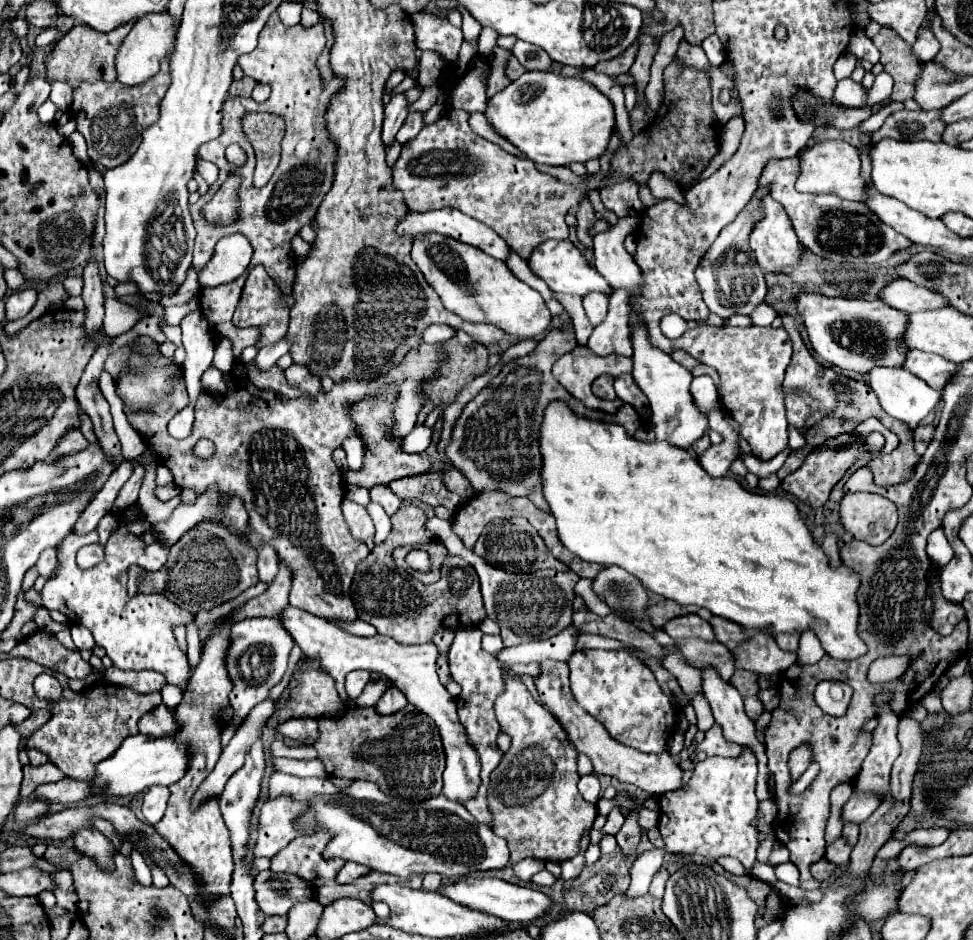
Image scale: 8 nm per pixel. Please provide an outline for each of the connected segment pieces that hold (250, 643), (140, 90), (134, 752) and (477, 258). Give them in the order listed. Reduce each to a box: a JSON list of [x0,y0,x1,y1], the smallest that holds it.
[[226,617,294,719],[70,59,170,169],[96,735,190,797],[412,233,552,339]]

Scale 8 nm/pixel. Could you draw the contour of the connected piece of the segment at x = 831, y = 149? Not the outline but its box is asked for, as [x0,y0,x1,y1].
[796,141,866,201]

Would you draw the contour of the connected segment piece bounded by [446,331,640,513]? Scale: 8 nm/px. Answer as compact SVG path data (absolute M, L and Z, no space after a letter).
M548 331L548 335L536 345L530 355L504 365L500 375L494 377L490 385L462 409L452 427L452 439L446 447L446 455L454 463L454 467L468 477L476 491L502 491L510 497L528 497L538 509L550 513L550 507L544 501L542 493L542 453L538 433L544 409L552 401L564 401L568 409L572 409L576 415L586 415L588 419L590 415L594 415L596 419L606 423L620 423L622 427L626 427L628 435L636 433L636 429L640 427L640 417L632 405L624 405L614 415L608 415L604 411L590 411L552 377L550 371L556 359L560 359L574 347L574 331Z

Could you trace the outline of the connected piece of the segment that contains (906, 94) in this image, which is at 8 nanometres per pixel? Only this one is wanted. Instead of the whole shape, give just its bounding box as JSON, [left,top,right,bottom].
[872,25,922,101]

